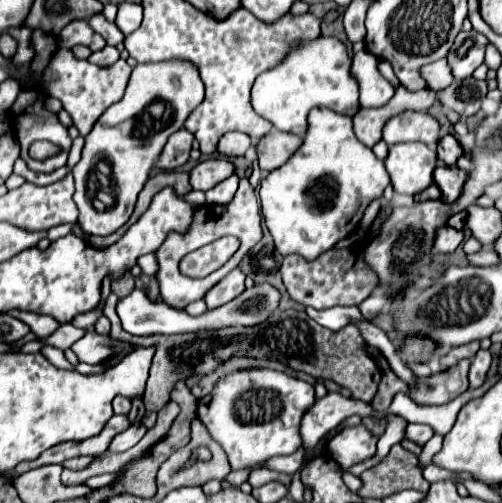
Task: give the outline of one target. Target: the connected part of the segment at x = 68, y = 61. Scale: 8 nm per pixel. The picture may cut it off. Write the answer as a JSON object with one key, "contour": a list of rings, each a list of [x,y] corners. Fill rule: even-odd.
{"contour":[[[58,49],[50,61],[50,69],[46,71],[46,75],[42,79],[42,89],[50,97],[56,97],[62,101],[62,105],[70,113],[76,129],[84,137],[84,135],[88,135],[92,125],[98,121],[98,117],[112,103],[116,103],[116,99],[122,99],[130,71],[132,71],[132,67],[124,59],[118,59],[110,67],[98,67],[88,61],[76,59],[70,49]]]}

